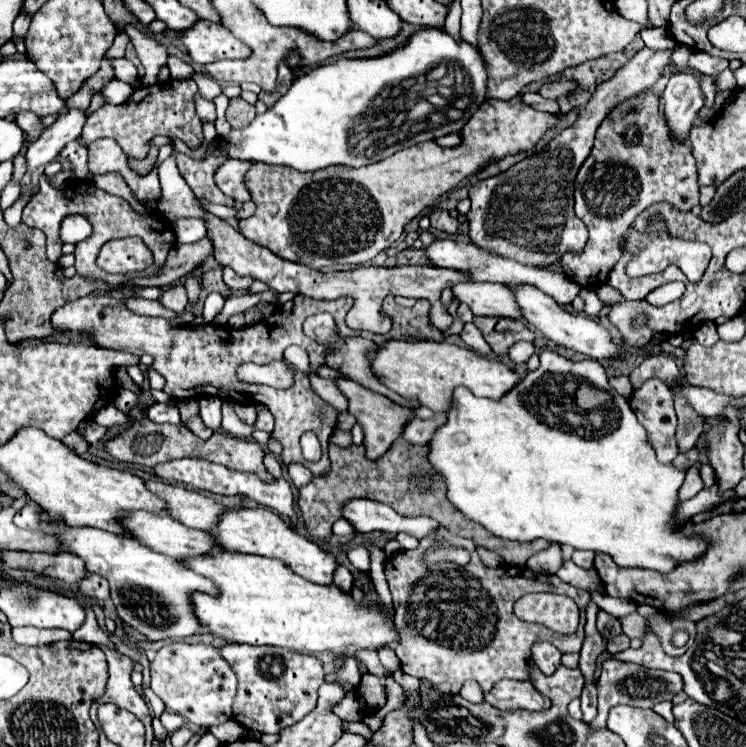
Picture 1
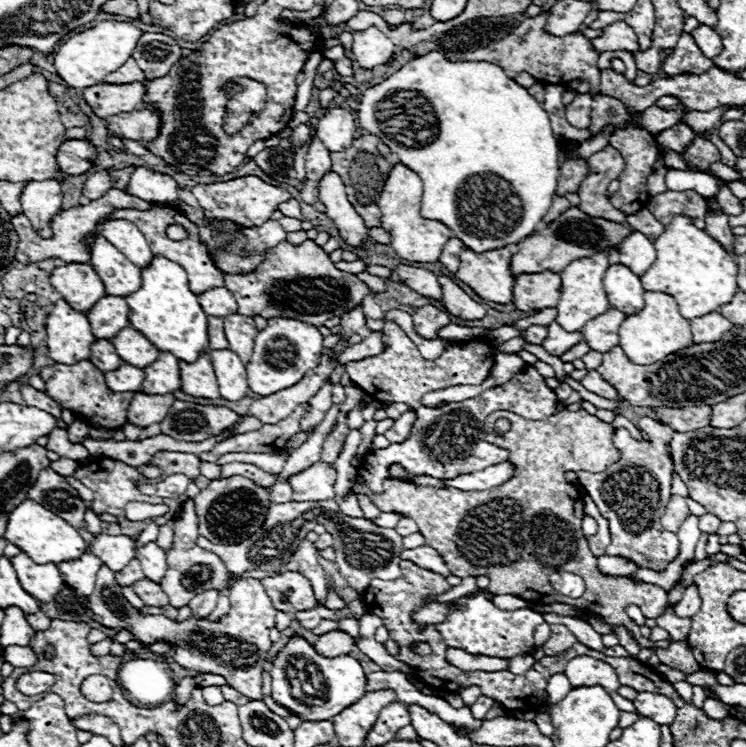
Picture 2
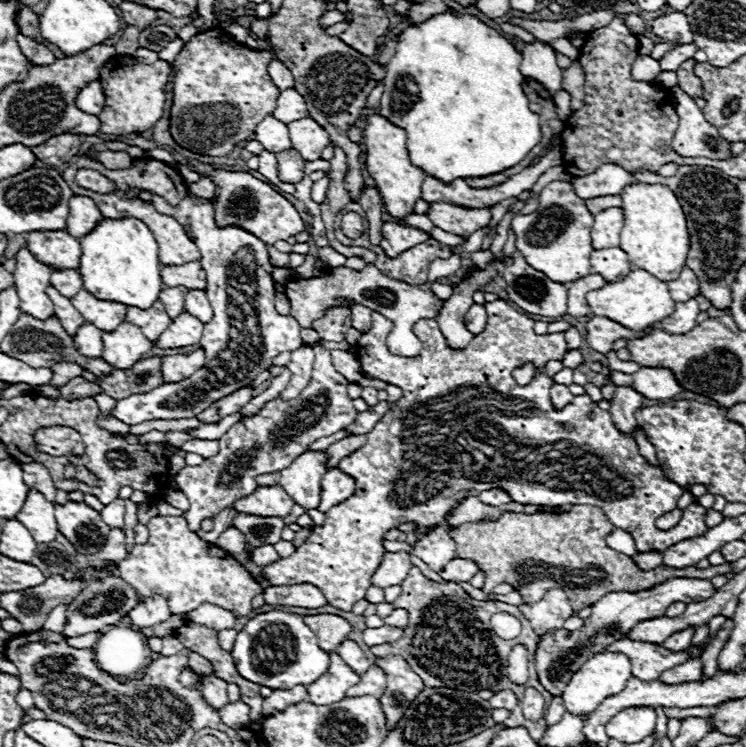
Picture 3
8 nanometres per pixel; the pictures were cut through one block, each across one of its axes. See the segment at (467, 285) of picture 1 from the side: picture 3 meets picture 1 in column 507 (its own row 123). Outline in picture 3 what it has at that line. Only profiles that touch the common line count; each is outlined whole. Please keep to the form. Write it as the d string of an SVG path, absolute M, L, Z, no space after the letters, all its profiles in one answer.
M300 118L288 124L292 146L302 154L304 160L318 160L322 150L328 146L326 130L312 118Z

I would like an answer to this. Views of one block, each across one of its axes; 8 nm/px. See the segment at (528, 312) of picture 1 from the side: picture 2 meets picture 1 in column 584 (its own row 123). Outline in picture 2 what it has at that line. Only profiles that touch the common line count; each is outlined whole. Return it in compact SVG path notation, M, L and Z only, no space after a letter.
M332 108L316 122L316 132L320 142L330 152L342 152L352 144L356 134L356 124L348 110Z

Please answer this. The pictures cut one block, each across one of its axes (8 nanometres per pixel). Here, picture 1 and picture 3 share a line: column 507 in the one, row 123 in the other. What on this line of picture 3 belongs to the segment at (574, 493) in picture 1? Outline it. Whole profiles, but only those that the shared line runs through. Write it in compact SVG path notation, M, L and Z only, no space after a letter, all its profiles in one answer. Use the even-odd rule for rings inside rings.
M436 14L398 34L396 54L386 66L380 114L406 130L410 160L428 176L450 182L454 178L482 178L502 172L524 160L542 136L540 120L530 110L528 98L522 92L524 76L518 70L520 62L522 54L510 44L510 40L474 14ZM402 74L408 74L420 86L420 92L394 92L394 82Z

